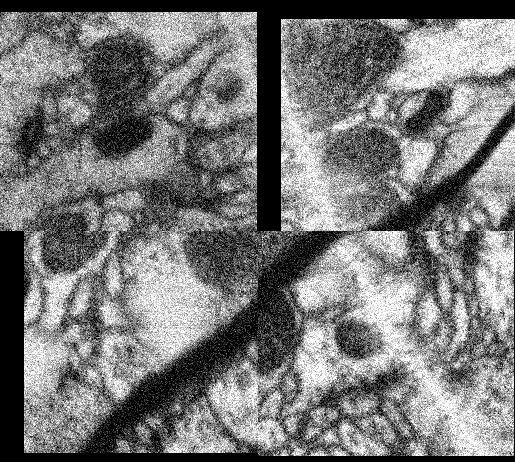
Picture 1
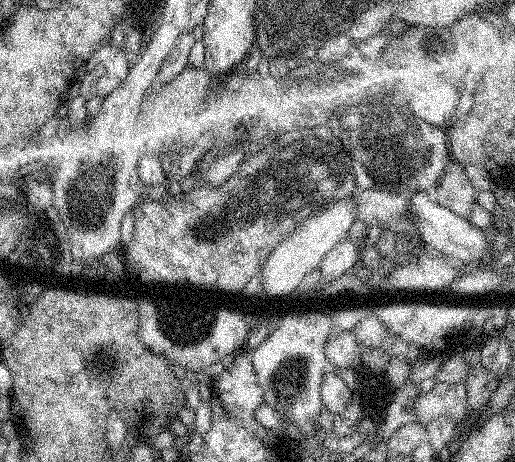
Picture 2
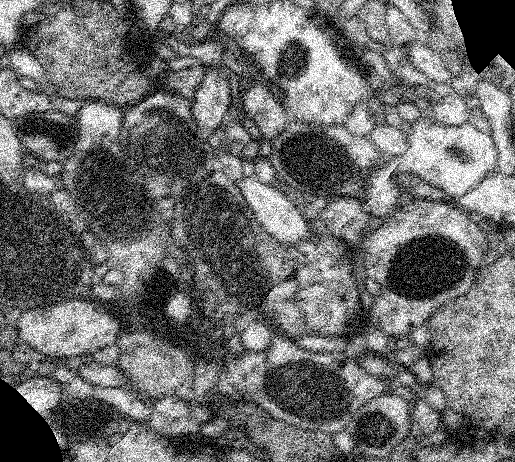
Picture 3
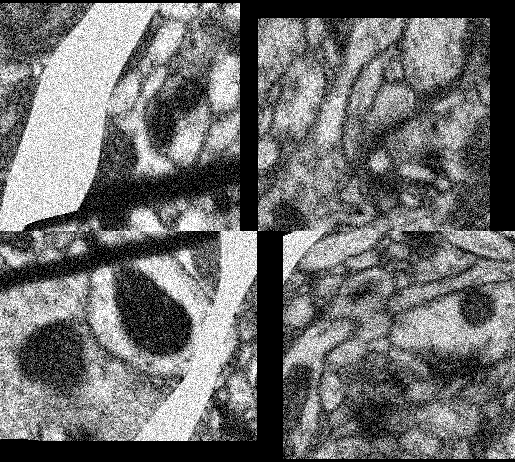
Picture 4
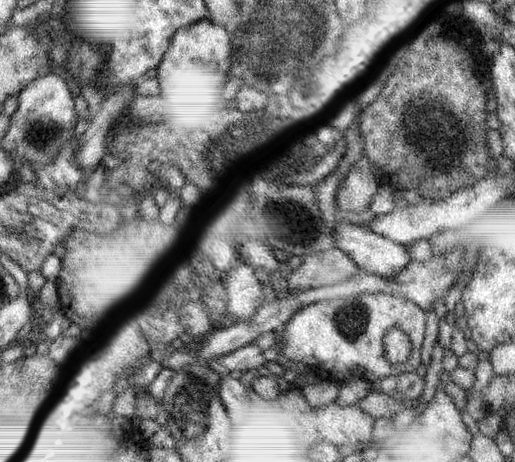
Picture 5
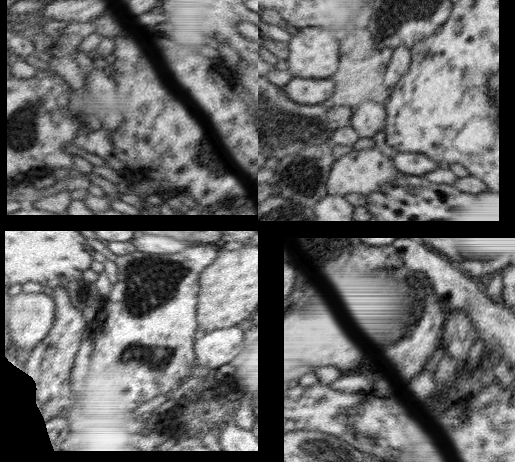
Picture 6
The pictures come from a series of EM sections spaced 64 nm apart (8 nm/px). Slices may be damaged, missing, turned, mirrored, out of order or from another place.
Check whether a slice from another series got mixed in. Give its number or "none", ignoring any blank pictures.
6

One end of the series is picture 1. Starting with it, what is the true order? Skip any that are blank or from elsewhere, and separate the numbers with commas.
1, 3, 2, 4, 5

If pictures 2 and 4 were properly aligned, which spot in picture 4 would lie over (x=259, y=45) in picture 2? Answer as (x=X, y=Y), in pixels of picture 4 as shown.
(x=469, y=70)

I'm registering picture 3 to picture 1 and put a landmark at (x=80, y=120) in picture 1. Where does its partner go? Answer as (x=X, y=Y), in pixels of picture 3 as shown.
(x=172, y=408)

